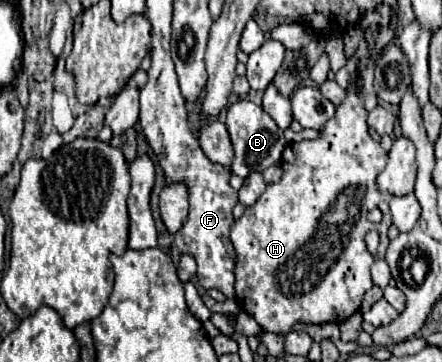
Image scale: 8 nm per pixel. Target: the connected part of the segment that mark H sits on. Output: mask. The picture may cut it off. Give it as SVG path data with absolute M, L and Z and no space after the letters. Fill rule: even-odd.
M359 75L353 85L345 91L345 101L335 107L335 115L321 129L319 139L299 141L285 147L281 157L283 177L275 185L267 185L265 193L255 205L247 207L243 217L231 227L231 241L237 251L235 265L235 291L241 307L255 317L263 331L289 333L293 323L331 323L345 321L351 317L363 301L367 289L373 287L371 265L375 259L385 257L389 245L387 231L391 227L389 195L377 191L375 179L387 165L387 153L371 139L367 127L367 111L359 95ZM379 207L383 211L381 223L371 223L367 213ZM365 233L379 233L377 253L369 253L365 245Z

